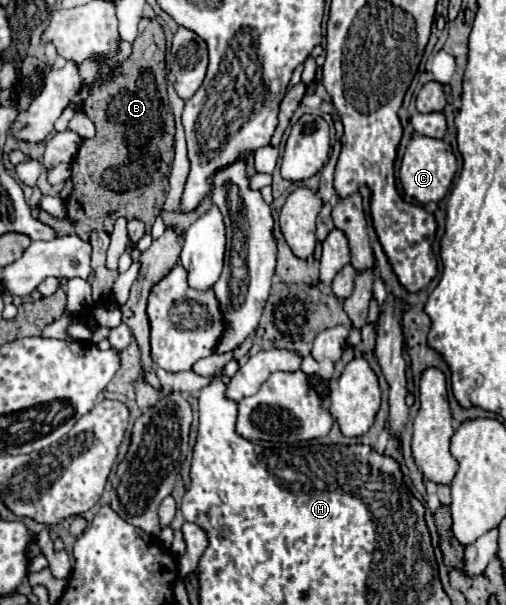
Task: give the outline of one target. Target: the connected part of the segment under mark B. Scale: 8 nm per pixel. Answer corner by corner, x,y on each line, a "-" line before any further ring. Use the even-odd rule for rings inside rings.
142,19
140,35
132,43
130,57
110,77
102,77
90,85
90,97
82,103
82,111
96,125
92,139
82,139
78,155
72,163
72,193
64,201
66,215
54,219
44,209
38,219
50,225
58,237
78,235
88,241
92,231
112,231
110,213
144,223
146,233
160,215
166,193
168,175
174,159
174,115
166,93
164,65
164,33
154,19

